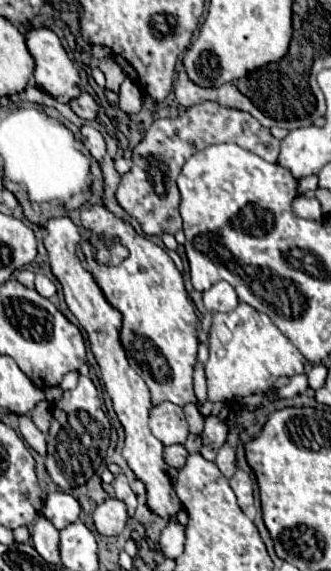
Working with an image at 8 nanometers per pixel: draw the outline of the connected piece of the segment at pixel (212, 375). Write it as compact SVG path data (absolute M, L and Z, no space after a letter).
M245 302L233 312L215 312L209 332L209 360L205 362L207 392L213 404L219 404L231 396L247 396L263 392L275 384L279 376L295 376L305 368L303 354L293 346L289 338L261 312Z

